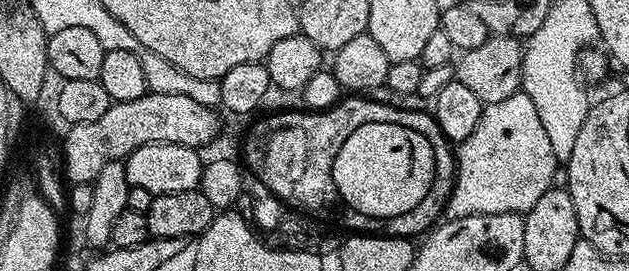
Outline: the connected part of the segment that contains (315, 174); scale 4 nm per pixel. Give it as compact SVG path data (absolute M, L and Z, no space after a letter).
M345 96L330 110L306 112L304 109L285 110L282 114L269 114L261 118L249 130L245 138L244 165L248 173L262 182L268 193L281 199L286 206L300 210L318 219L329 214L329 206L333 206L333 186L329 186L329 178L333 174L333 166L329 163L329 154L337 154L347 140L349 130L357 126L357 122L378 122L389 124L405 122L405 126L417 126L421 134L429 134L429 142L437 146L437 154L441 154L441 166L437 166L437 186L433 186L433 194L421 202L421 210L413 210L413 214L405 214L403 224L395 230L396 237L412 239L413 234L420 235L430 229L434 221L433 214L441 214L453 190L455 177L455 154L448 138L443 136L439 124L432 113L421 110L400 110L397 106L388 106L385 102L372 102L369 96Z

